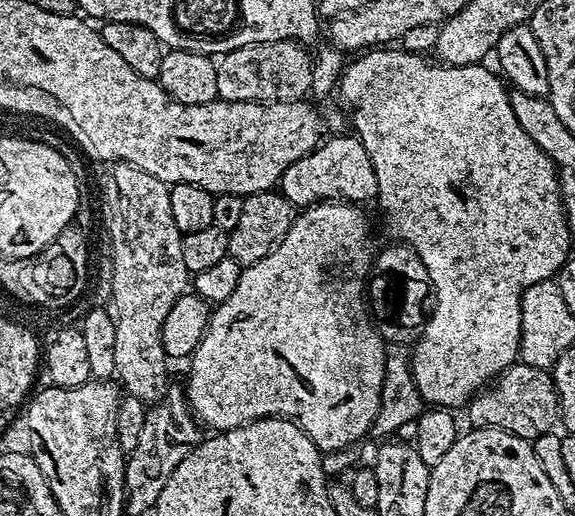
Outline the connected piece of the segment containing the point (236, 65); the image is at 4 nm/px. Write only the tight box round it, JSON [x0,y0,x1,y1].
[215,39,315,102]

